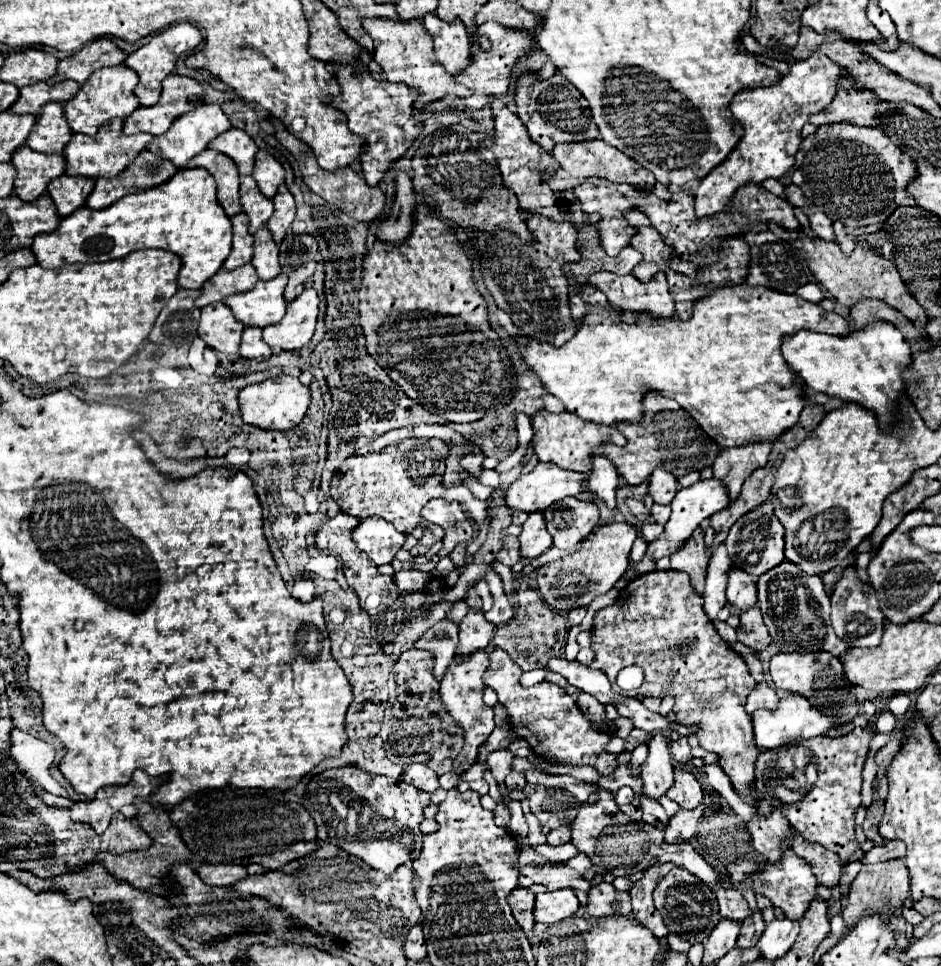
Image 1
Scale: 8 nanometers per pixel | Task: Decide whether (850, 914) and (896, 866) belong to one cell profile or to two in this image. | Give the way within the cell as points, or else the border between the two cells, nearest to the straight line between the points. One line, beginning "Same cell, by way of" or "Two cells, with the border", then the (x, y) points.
Same cell, by way of (877, 890)

